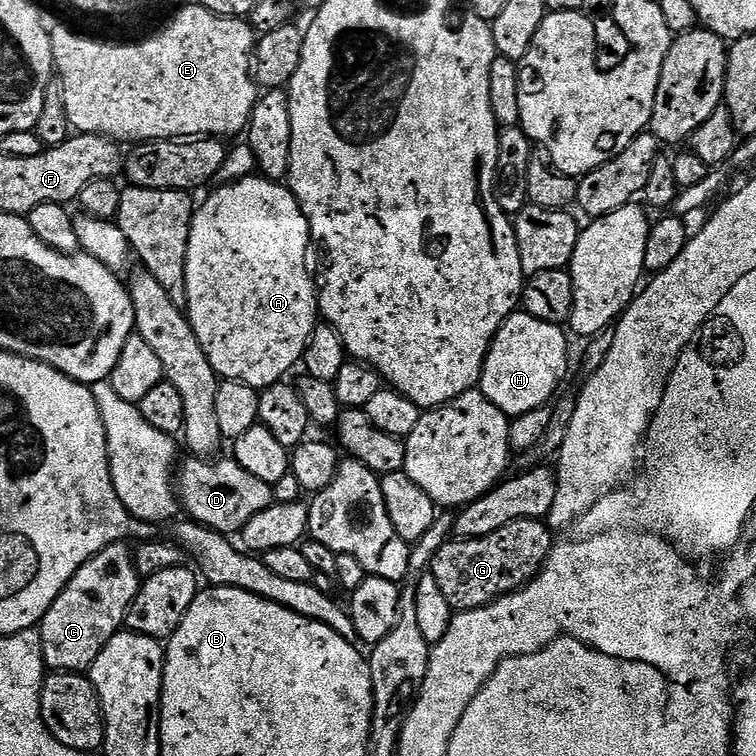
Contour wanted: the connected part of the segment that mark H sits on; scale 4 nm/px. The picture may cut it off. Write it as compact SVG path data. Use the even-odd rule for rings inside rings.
M517 310L512 313L510 318L506 318L506 322L502 322L502 326L498 330L498 334L492 339L492 344L488 348L488 356L484 360L484 369L480 375L480 382L478 390L490 402L494 402L494 406L498 406L498 410L502 410L504 415L509 418L515 418L526 414L528 411L538 410L540 407L549 403L552 395L560 388L560 383L564 380L564 375L568 372L568 340L564 337L565 329L558 324L551 324L550 322L540 321L531 311Z

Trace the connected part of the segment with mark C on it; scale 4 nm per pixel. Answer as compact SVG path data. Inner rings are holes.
M114 542L97 556L90 557L76 571L74 578L70 578L62 594L58 594L54 606L46 610L38 625L45 669L87 673L94 658L102 654L106 642L125 627L128 607L134 602L142 583L133 549L128 546L124 542Z

